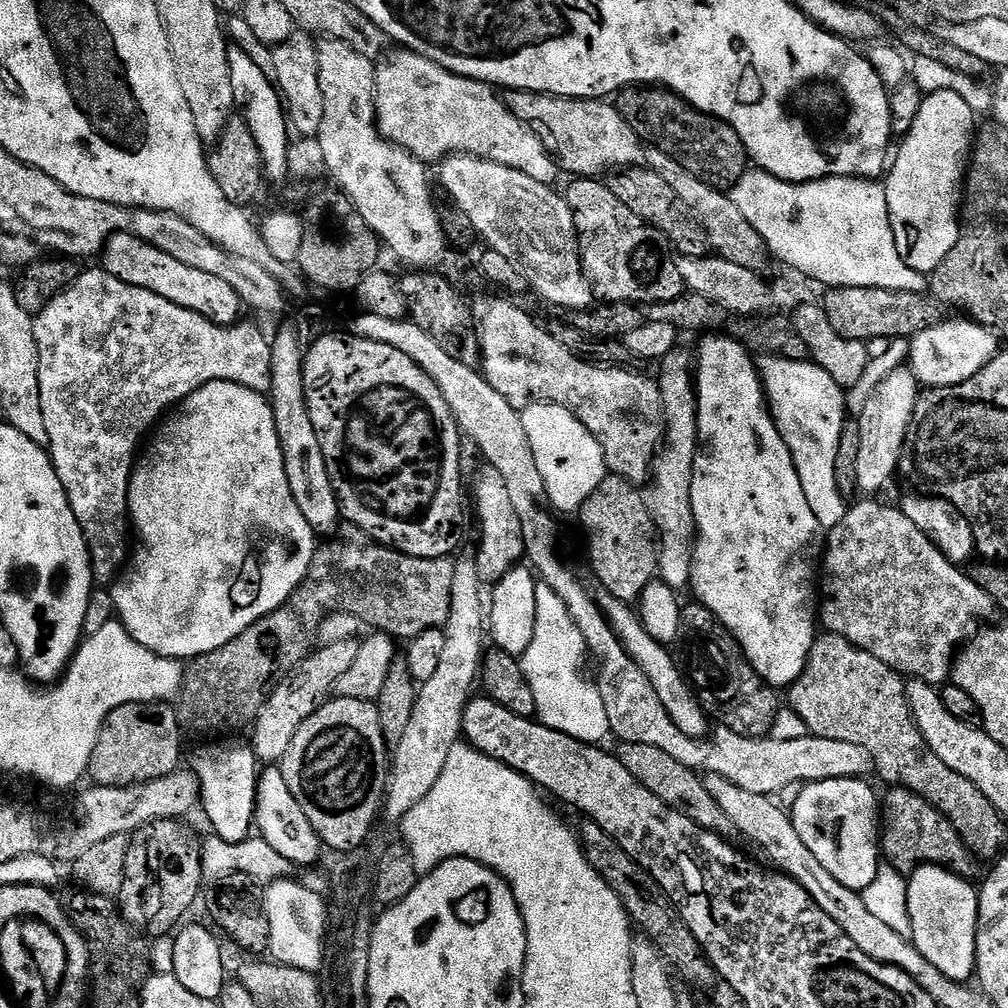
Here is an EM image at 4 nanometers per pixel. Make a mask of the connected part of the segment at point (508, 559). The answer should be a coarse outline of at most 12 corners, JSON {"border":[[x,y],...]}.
{"border":[[476,476],[481,585],[525,559],[522,526],[506,480]]}

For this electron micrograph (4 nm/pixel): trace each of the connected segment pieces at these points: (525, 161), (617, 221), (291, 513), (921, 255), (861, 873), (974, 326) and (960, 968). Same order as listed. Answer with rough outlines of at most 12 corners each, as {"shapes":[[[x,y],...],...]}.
{"shapes":[[[407,48],[376,64],[376,127],[425,162],[481,156],[557,183],[493,85]],[[607,183],[566,191],[597,301],[685,292],[664,235]],[[215,380],[135,461],[111,585],[191,662],[285,604],[318,536],[265,393]],[[925,95],[884,193],[894,246],[931,274],[958,242],[977,113]],[[864,778],[803,785],[790,815],[814,858],[863,893],[882,863]],[[945,319],[911,337],[925,389],[966,382],[995,358],[997,333]],[[937,864],[907,877],[911,942],[951,980],[976,970],[980,893]]]}

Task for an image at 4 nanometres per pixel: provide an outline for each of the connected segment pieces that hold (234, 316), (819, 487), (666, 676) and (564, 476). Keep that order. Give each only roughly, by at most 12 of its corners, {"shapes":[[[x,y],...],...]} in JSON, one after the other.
{"shapes":[[[119,232],[104,271],[215,324],[241,319],[222,278]],[[761,356],[768,411],[821,529],[849,510],[834,462],[845,389]],[[598,600],[632,661],[650,678],[670,722],[707,737],[709,713],[671,651],[631,603]],[[570,410],[520,412],[544,496],[579,513],[609,475]]]}

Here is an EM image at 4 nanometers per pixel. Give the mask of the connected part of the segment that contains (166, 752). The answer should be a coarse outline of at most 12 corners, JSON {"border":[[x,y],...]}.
{"border":[[171,703],[118,706],[88,759],[97,788],[181,767]]}

